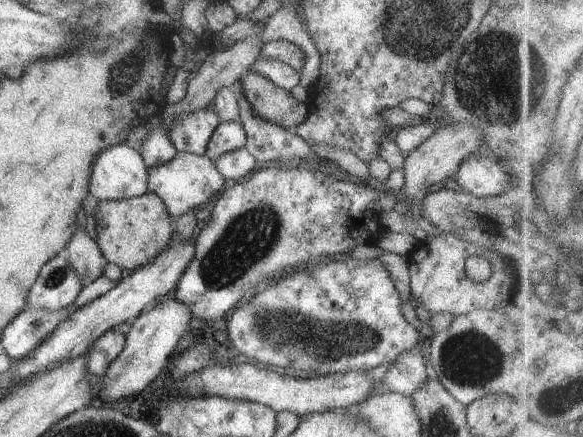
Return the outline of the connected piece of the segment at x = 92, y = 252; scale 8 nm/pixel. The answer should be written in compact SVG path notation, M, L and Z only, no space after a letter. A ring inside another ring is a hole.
M77 226L73 237L69 239L63 254L66 254L69 265L75 275L81 279L83 287L87 287L96 279L103 276L107 259L99 249L98 243L93 240L85 229Z

